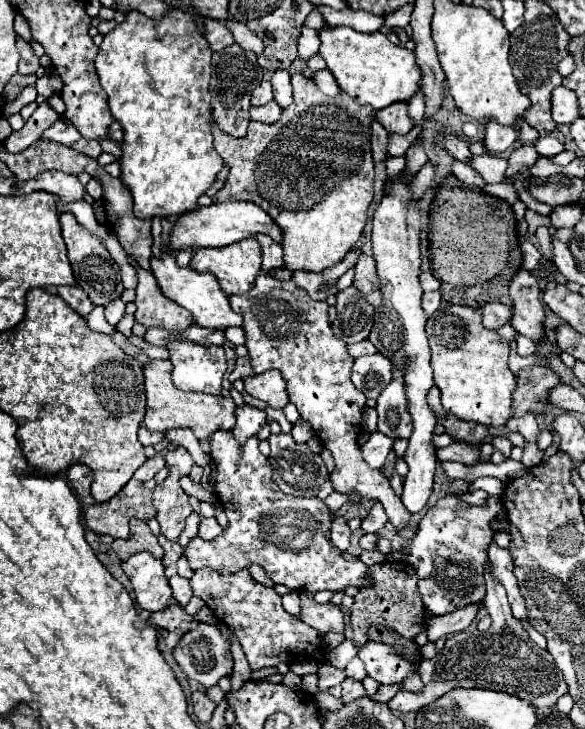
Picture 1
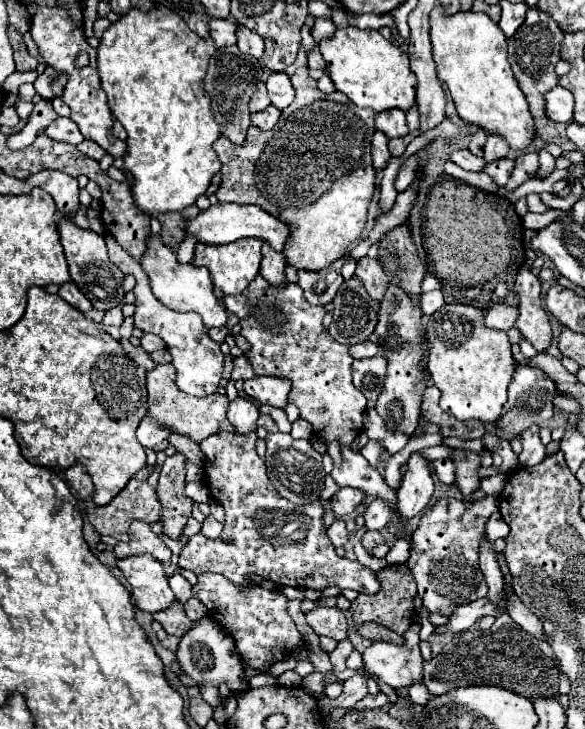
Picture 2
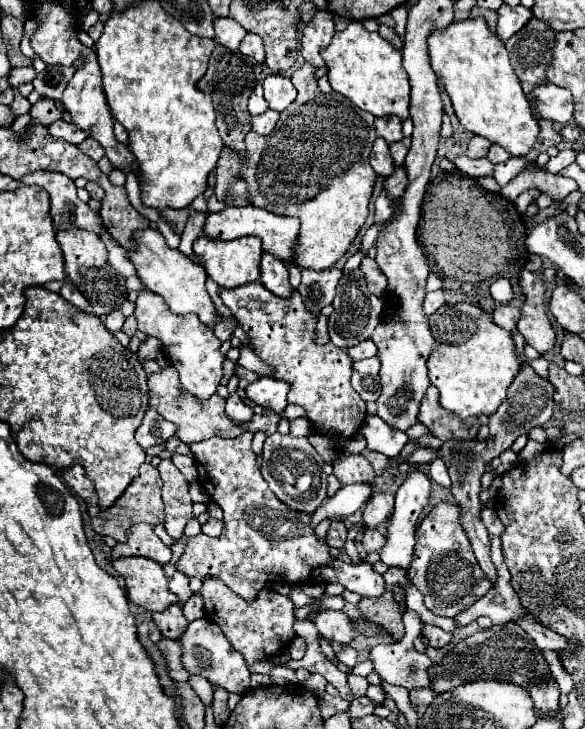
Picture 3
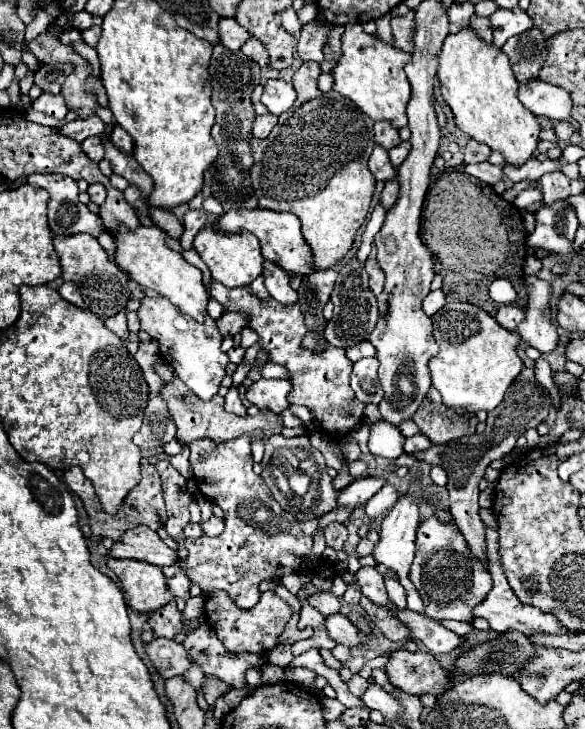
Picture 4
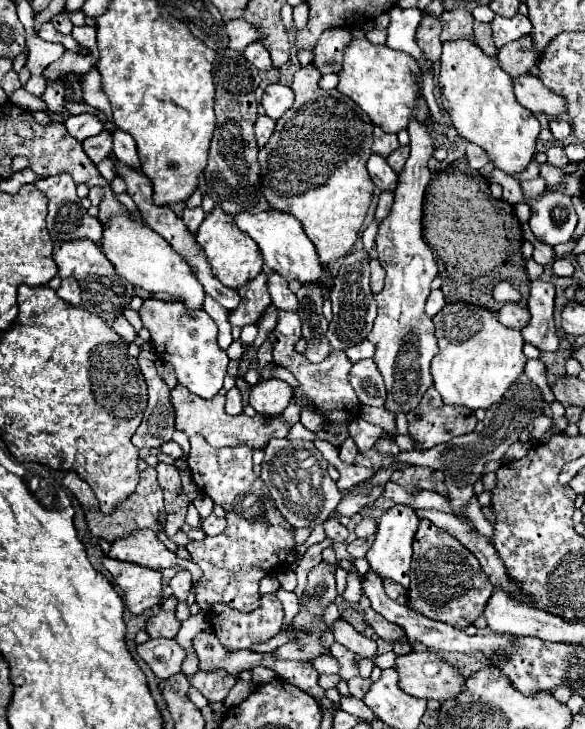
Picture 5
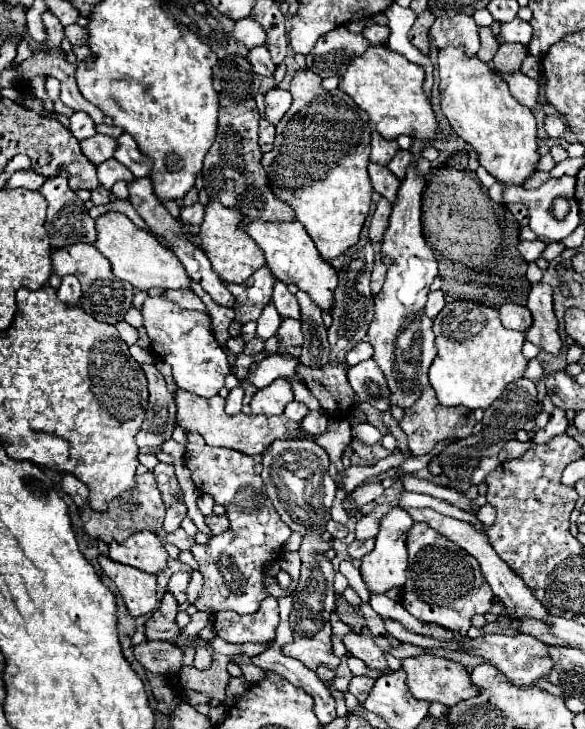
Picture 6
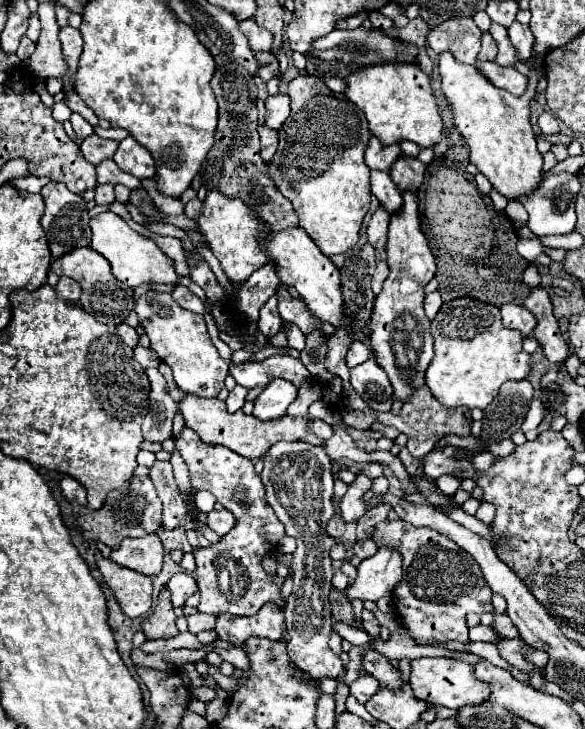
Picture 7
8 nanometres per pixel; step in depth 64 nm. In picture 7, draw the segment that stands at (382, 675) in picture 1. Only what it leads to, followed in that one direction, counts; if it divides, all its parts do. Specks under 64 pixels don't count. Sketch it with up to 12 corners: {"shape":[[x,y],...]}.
{"shape":[[452,658],[412,660],[418,700],[458,710],[488,698],[474,668]]}

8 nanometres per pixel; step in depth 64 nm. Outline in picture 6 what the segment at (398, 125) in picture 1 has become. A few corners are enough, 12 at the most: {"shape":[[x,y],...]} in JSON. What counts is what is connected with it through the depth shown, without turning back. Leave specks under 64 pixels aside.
{"shape":[[372,132],[372,162],[386,166],[396,152],[396,140]]}

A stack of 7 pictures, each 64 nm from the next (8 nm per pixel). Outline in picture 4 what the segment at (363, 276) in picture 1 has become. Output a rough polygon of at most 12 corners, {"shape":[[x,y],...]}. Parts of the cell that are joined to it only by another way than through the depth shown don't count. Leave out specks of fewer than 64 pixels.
{"shape":[[372,258],[364,262],[370,290],[378,296],[384,288],[384,272]]}

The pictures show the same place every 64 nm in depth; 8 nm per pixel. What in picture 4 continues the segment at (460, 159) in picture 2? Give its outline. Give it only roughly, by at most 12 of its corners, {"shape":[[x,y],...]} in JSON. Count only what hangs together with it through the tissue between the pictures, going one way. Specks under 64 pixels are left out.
{"shape":[[490,162],[464,164],[464,172],[486,184],[502,178],[502,166]]}

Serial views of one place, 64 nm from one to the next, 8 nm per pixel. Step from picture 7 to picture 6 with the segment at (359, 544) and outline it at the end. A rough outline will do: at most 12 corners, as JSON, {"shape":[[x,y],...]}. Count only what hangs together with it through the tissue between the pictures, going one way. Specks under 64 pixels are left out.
{"shape":[[374,538],[348,544],[352,558],[362,558],[374,548]]}

